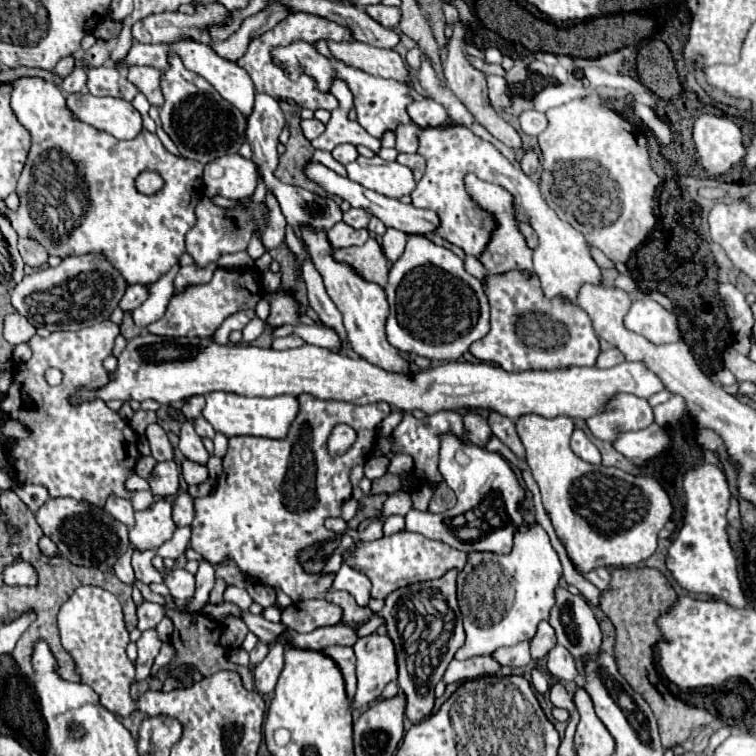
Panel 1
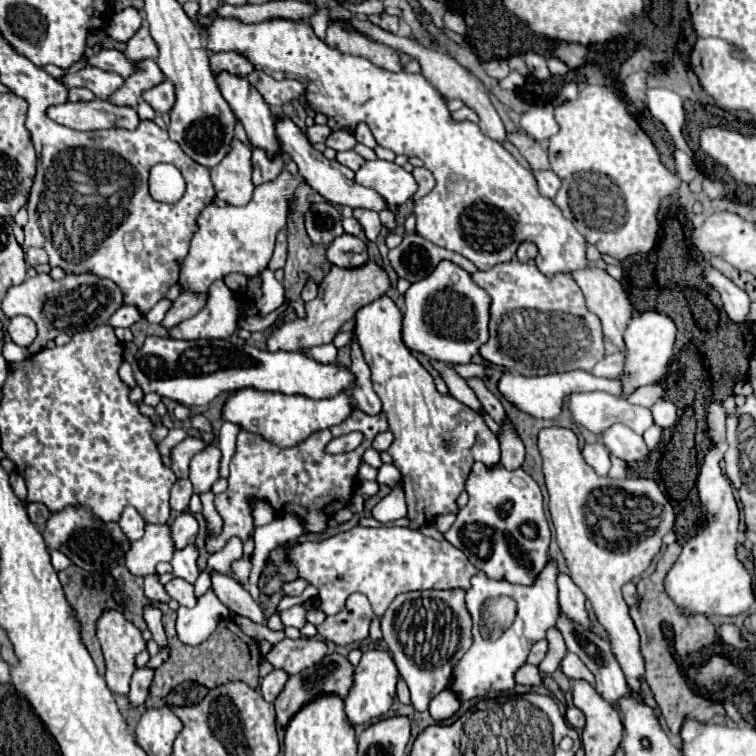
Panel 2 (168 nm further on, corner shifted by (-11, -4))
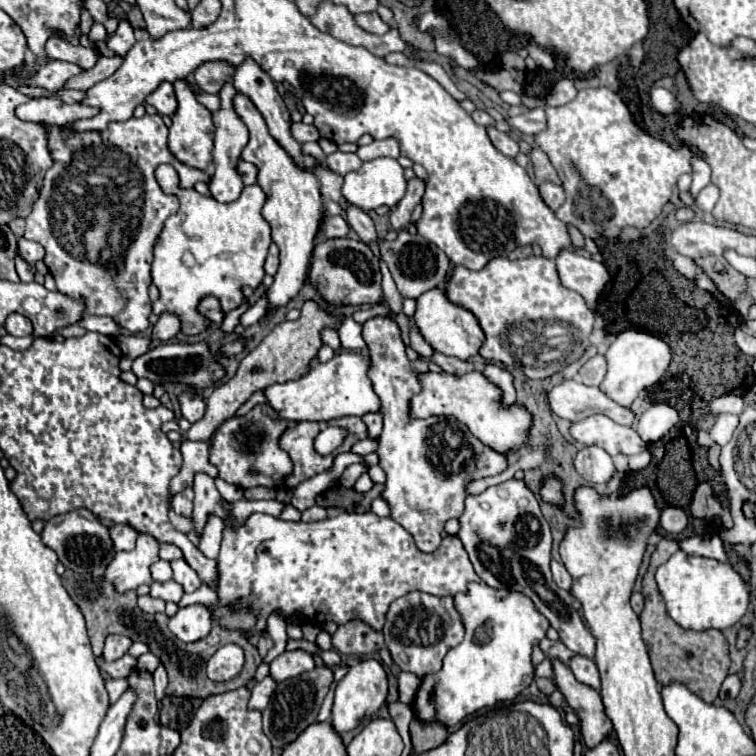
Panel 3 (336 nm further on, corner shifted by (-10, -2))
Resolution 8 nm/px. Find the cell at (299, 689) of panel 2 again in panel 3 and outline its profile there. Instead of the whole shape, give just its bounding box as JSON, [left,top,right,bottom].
[263,665,333,747]

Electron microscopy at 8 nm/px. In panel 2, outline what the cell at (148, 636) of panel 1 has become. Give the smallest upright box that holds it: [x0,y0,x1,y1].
[128,669,154,709]

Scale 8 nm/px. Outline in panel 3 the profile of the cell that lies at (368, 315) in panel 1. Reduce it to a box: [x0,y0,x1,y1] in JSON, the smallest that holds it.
[363,315,507,553]

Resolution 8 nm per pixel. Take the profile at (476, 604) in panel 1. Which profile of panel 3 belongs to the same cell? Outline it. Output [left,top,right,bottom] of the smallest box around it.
[415,581,549,727]

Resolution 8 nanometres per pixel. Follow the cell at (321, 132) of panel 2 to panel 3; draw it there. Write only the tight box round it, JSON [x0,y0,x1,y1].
[291,123,319,143]

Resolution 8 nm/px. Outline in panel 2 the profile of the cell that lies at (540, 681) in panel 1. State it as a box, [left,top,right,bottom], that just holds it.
[516,664,542,686]

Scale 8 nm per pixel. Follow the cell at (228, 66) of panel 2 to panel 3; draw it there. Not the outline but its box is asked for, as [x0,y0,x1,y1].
[193,61,235,93]

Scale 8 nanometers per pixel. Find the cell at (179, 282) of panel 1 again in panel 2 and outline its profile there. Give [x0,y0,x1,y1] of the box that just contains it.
[160,293,206,329]

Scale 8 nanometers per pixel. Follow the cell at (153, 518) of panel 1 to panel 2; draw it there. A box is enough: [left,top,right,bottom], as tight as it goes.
[124,525,174,577]

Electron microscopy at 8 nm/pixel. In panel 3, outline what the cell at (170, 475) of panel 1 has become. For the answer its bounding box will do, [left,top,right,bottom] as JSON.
[171,487,193,515]

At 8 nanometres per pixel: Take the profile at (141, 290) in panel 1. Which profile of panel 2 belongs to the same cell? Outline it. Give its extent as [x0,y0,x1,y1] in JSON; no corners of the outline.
[108,305,140,327]

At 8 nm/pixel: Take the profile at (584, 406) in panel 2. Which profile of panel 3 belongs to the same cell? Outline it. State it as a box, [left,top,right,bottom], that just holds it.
[549,379,635,425]

